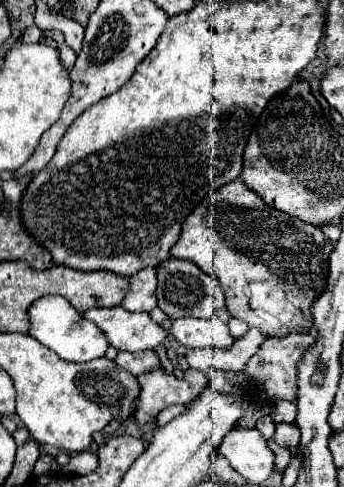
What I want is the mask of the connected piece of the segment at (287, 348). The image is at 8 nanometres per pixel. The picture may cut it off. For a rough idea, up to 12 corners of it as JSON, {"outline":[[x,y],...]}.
{"outline":[[312,332],[266,338],[242,370],[260,398],[296,402]]}

